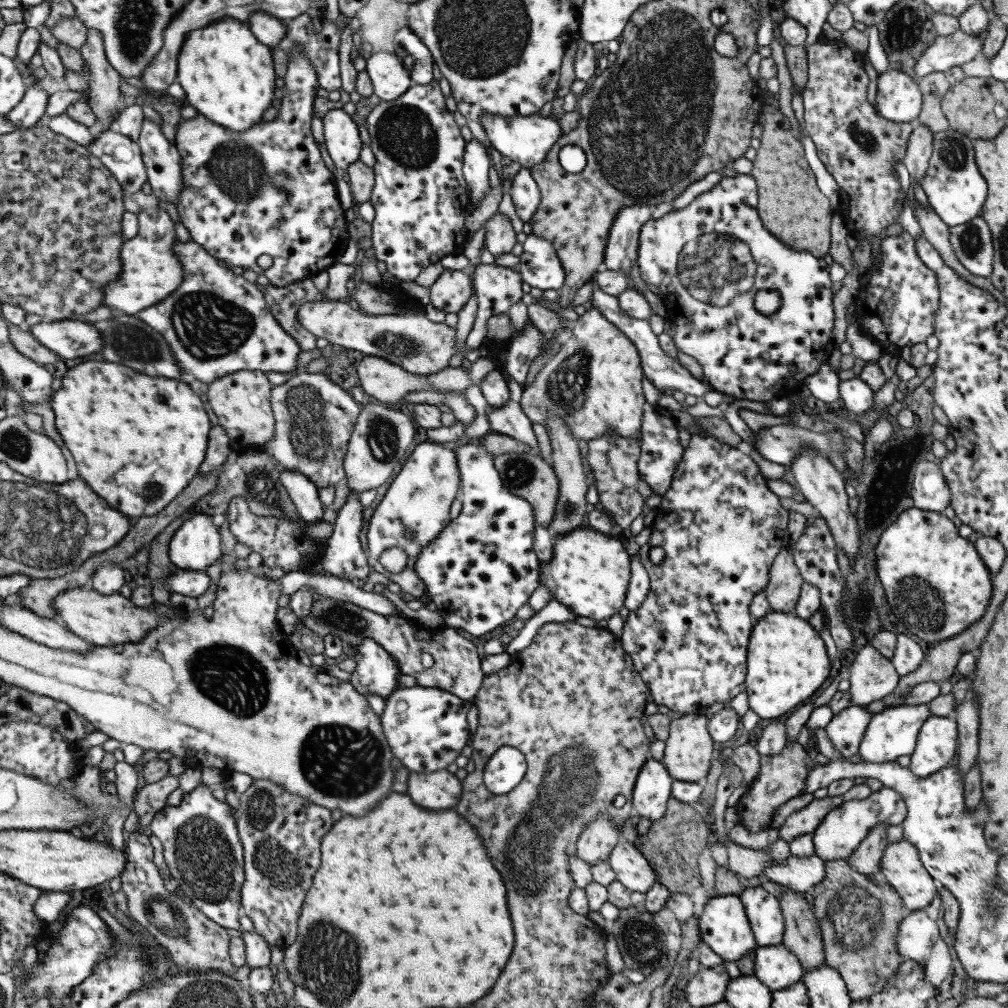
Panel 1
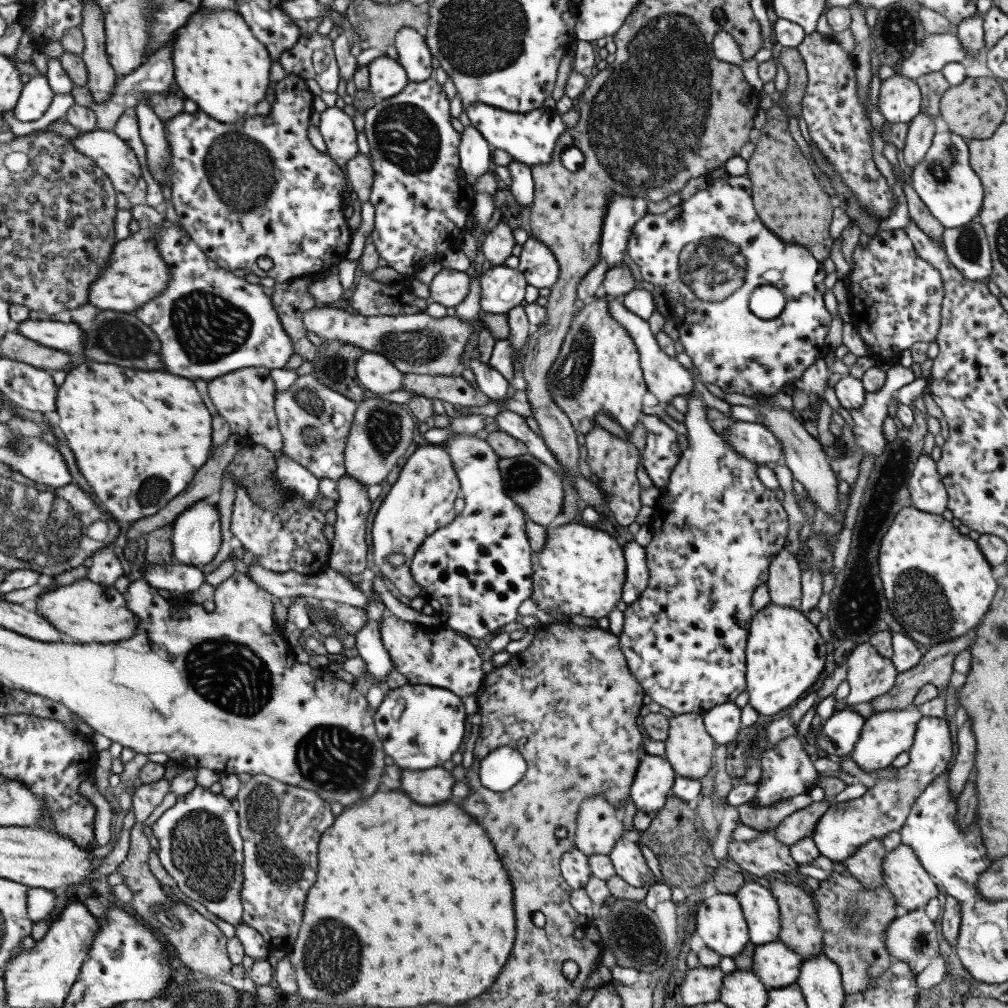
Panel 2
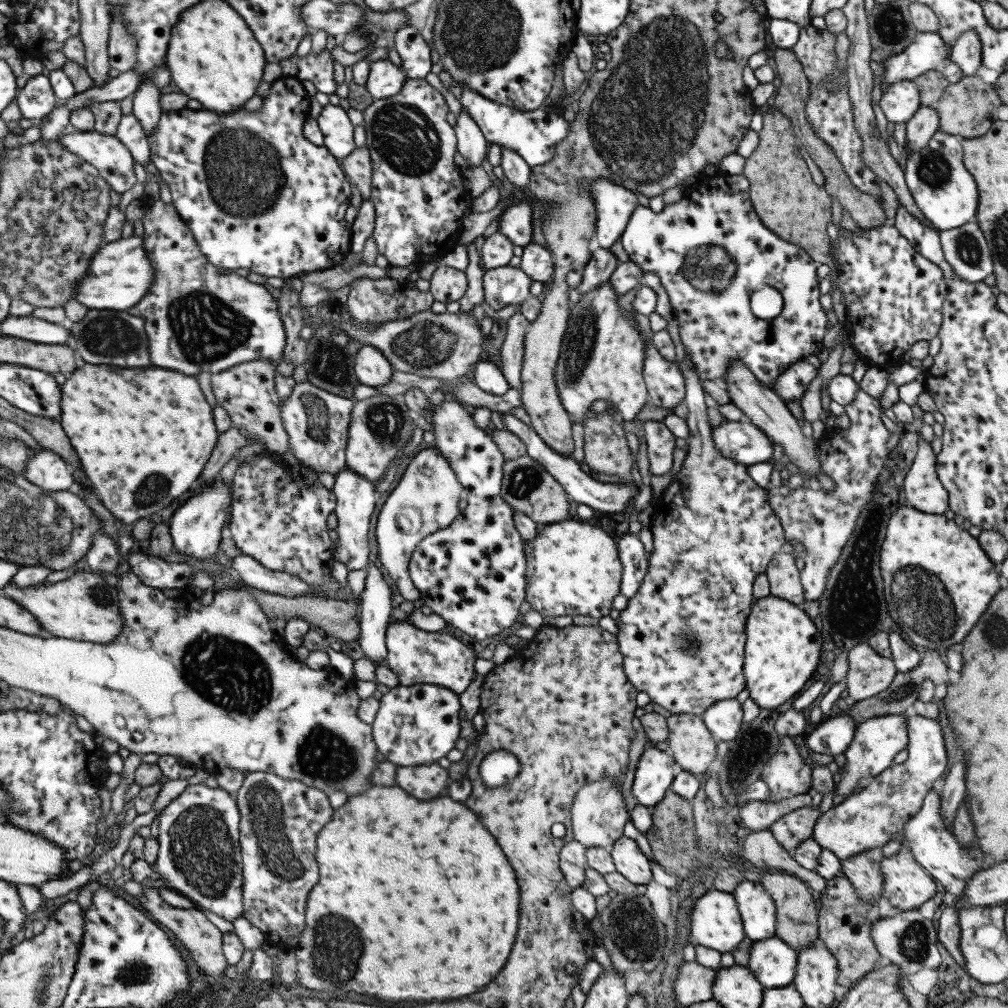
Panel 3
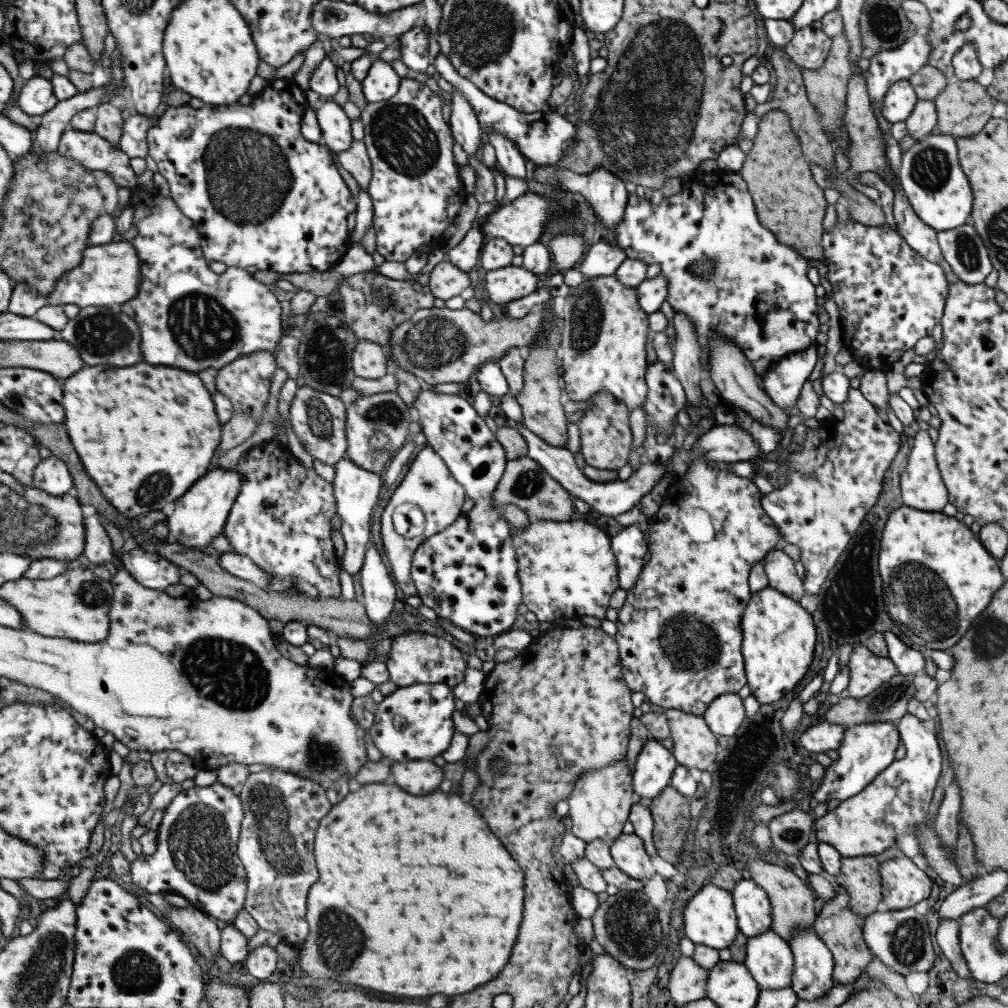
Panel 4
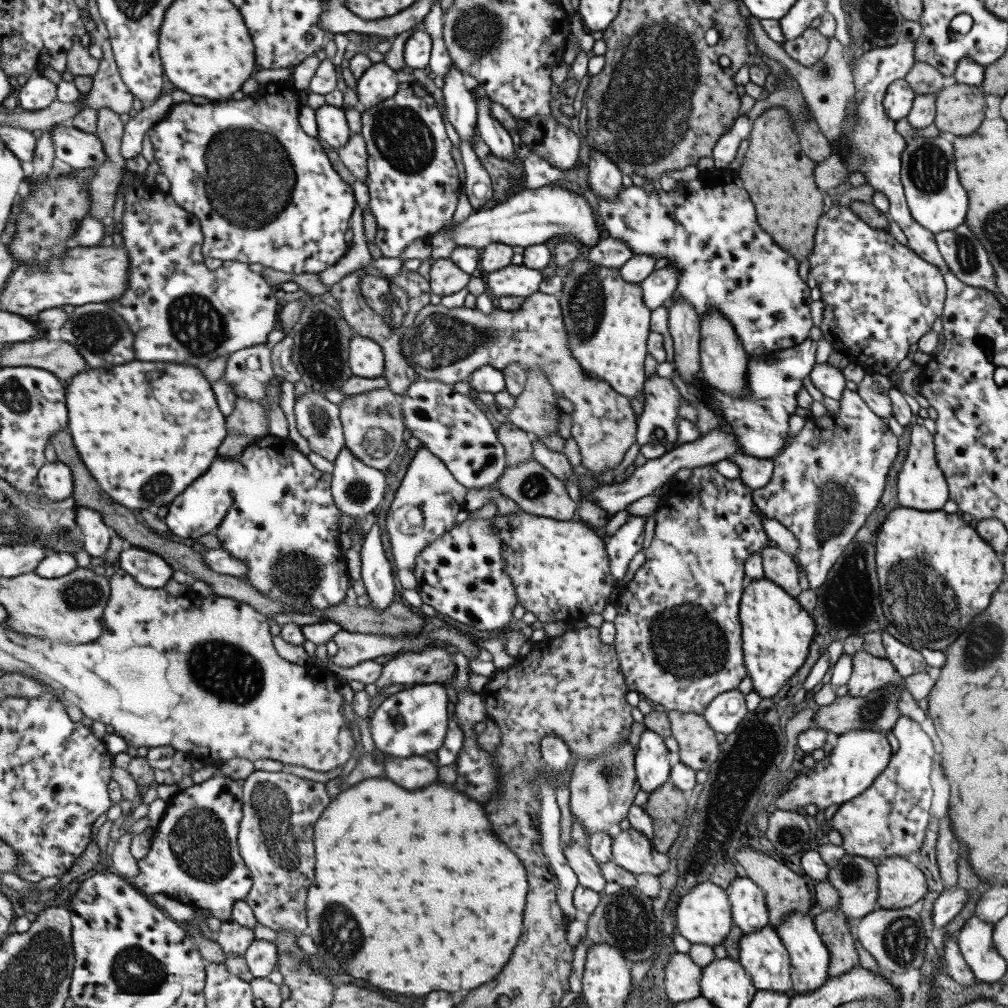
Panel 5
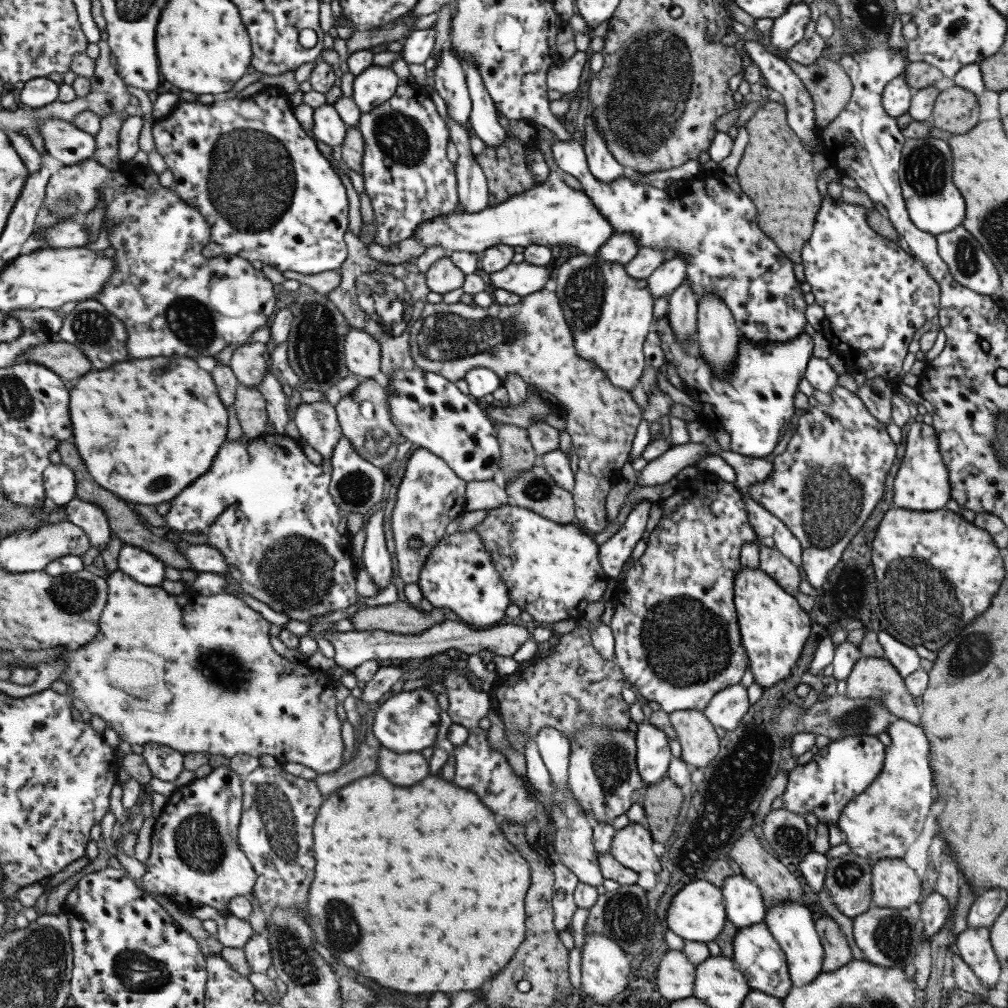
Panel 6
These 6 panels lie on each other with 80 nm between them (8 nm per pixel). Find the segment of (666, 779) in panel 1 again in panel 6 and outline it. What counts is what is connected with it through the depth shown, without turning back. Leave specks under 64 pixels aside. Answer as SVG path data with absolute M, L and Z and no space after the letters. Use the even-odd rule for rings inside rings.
M651 723L636 724L634 743L636 746L636 769L645 786L655 784L666 776L671 758L669 739L659 727Z

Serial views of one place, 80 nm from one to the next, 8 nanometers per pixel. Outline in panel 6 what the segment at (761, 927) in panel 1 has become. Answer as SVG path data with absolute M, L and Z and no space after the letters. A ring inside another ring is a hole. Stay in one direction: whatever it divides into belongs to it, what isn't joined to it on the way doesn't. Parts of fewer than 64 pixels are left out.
M742 874L728 876L721 885L725 916L736 928L762 922L765 908L759 888Z

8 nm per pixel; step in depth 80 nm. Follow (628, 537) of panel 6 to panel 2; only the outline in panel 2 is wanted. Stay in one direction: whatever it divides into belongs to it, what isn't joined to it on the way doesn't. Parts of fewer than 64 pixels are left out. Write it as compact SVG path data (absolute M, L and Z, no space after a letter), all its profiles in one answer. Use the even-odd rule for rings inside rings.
M634 539L622 547L625 557L625 584L621 590L620 600L626 605L633 603L645 591L648 570L645 564L644 548L635 543Z

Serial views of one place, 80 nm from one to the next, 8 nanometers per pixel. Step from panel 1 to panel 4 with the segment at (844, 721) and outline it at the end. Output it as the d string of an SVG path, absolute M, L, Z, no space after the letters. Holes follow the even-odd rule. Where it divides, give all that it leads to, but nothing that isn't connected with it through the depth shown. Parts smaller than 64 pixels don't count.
M823 721L808 727L799 737L798 744L809 752L827 752L836 750L842 739L844 728L842 724L829 724Z

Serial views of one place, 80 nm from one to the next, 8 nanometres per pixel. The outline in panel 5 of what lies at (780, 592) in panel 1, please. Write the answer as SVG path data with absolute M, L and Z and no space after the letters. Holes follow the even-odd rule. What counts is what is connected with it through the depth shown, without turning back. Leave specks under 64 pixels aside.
M774 545L762 548L760 557L764 578L796 599L802 589L798 584L797 568L792 558Z

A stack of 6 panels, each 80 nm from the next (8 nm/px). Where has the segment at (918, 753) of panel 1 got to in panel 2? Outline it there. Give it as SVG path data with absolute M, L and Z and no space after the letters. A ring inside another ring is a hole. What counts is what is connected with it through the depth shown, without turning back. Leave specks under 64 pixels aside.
M922 716L915 725L915 732L911 746L908 750L908 762L905 766L894 770L892 779L876 779L872 788L868 788L862 796L843 802L834 802L818 818L815 829L810 835L821 856L826 856L832 862L844 861L851 856L859 847L874 838L883 838L890 832L899 831L901 825L909 814L909 809L920 792L923 792L926 784L945 771L945 765L951 760L951 740L949 728L944 718Z

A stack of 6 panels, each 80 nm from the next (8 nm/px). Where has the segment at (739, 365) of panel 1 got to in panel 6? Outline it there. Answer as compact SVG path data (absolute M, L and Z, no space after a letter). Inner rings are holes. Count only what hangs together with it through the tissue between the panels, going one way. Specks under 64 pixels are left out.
M552 134L551 140L552 158L557 168L577 178L582 186L581 190L597 208L601 217L607 220L607 224L613 227L614 233L631 233L635 237L638 248L651 247L661 252L667 246L673 248L675 255L681 255L685 261L685 280L696 298L705 293L715 293L730 310L741 337L748 343L782 343L803 333L803 326L806 324L804 310L807 305L803 301L804 293L799 289L800 282L793 275L793 262L758 227L756 210L751 200L735 184L735 178L731 178L731 175L725 176L725 202L721 198L721 188L713 186L713 192L707 192L705 196L705 184L701 184L703 196L699 194L699 200L697 200L697 194L695 194L695 200L693 196L691 200L687 198L687 204L695 204L695 214L693 214L687 206L683 206L683 200L677 202L677 198L667 196L665 188L657 190L645 183L633 183L622 176L608 183L598 181L589 172L582 146L576 137L559 141L554 139Z

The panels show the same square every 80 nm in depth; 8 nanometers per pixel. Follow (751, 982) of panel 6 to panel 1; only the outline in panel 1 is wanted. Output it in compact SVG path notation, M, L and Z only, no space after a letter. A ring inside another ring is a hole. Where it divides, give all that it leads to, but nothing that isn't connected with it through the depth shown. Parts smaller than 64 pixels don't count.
M782 943L758 946L753 953L754 975L771 991L787 988L802 980L804 970L798 958Z

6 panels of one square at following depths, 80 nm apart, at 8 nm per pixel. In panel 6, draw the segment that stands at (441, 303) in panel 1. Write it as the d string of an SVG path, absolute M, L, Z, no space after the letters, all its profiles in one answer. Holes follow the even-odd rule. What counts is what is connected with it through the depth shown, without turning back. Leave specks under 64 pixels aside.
M449 257L438 258L424 273L427 288L442 295L461 287L464 275Z

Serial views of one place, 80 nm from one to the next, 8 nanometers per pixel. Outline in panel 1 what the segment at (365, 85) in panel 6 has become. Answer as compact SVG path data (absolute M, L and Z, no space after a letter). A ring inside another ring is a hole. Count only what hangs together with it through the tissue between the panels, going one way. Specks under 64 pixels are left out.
M371 52L366 57L364 72L370 78L373 94L391 102L403 95L412 82L401 59L393 52Z

